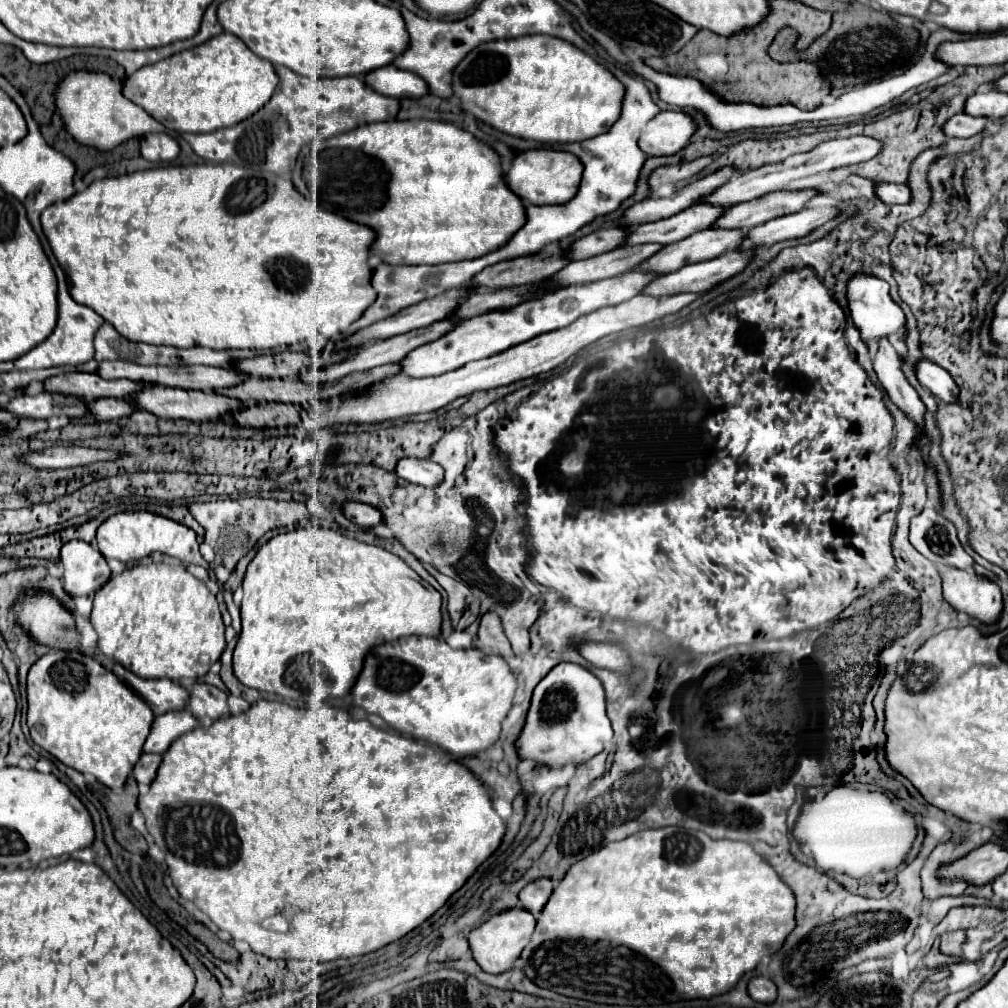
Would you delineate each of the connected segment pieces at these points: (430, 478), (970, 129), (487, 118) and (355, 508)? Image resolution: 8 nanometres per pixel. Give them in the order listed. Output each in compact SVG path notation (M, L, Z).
M404 457L396 463L396 475L422 485L422 487L434 487L442 481L442 473L444 469L440 469L438 463L430 461L430 459L416 459L416 457Z
M964 113L952 115L946 123L944 123L944 135L946 137L972 137L976 133L980 133L986 127L986 117L970 117Z
M524 35L518 39L498 39L478 45L464 57L464 61L460 61L460 65L456 65L450 85L462 109L476 119L512 137L548 145L576 143L604 133L620 117L624 99L624 85L604 65L596 63L572 43L552 35Z
M348 501L348 503L340 503L340 509L342 513L354 521L356 525L360 527L374 527L382 521L382 513L370 505L364 505L364 503L358 503L358 501Z

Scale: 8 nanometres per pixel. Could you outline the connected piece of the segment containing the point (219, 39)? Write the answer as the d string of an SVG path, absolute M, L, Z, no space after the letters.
M220 33L196 49L180 51L158 63L144 65L124 85L124 95L146 109L168 131L210 133L256 113L278 89L278 75L270 61L256 57L238 37Z

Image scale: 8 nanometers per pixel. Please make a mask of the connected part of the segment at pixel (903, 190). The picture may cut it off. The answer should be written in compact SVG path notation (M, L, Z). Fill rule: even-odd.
M874 183L874 195L884 203L908 203L910 201L910 189L906 185L896 183Z

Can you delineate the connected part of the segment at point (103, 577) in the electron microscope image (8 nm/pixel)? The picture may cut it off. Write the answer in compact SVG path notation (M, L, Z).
M72 539L60 549L64 565L64 591L68 595L94 595L108 579L110 567L104 555L86 541Z

